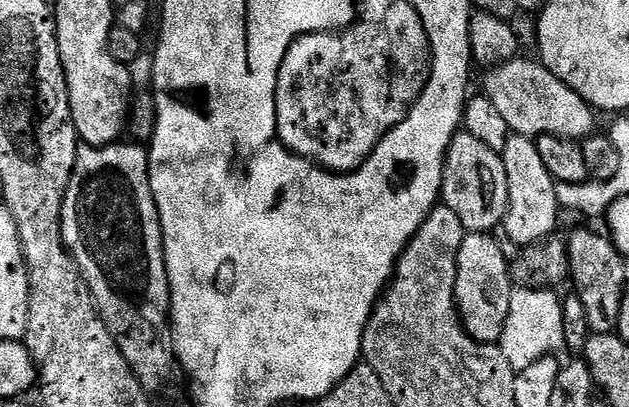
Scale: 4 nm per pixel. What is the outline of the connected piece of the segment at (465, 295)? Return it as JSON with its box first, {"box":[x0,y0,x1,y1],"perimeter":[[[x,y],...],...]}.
{"box":[456,231,514,344],"perimeter":[[[474,231],[465,234],[462,249],[458,249],[458,277],[456,278],[456,307],[460,310],[460,321],[479,343],[499,344],[503,340],[508,326],[506,317],[510,317],[510,297],[514,290],[512,269],[509,256],[504,256],[504,247],[492,233]]]}

